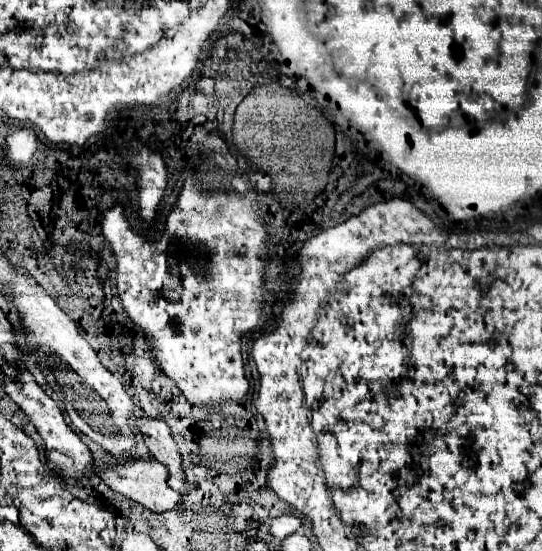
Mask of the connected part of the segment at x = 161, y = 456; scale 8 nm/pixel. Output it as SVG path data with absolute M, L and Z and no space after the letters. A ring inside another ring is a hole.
M139 419L139 431L145 435L145 443L153 457L169 469L169 485L179 493L189 493L189 483L183 479L183 459L177 441L165 421L159 419Z

